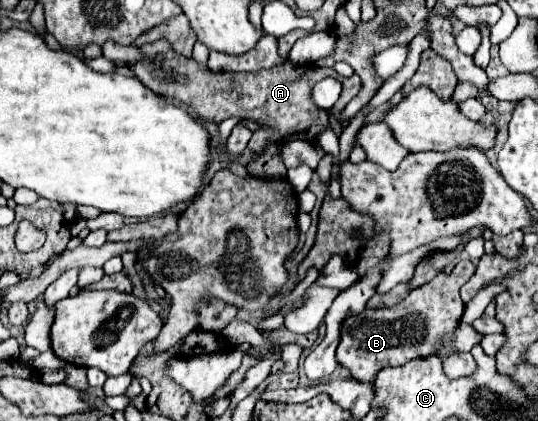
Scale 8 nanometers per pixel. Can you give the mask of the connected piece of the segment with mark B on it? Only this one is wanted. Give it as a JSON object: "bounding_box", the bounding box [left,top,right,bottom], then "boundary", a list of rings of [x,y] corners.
{"bounding_box":[337,260,475,382],"boundary":[[[463,260],[455,266],[451,274],[439,272],[431,282],[419,286],[405,298],[405,302],[399,302],[397,306],[391,308],[365,308],[361,314],[351,314],[349,318],[343,320],[341,324],[341,340],[337,346],[337,362],[345,366],[351,376],[359,382],[373,382],[375,374],[381,368],[387,366],[401,366],[409,362],[411,358],[427,358],[427,356],[439,356],[437,354],[437,342],[439,340],[453,340],[455,330],[459,328],[459,320],[463,314],[463,300],[459,296],[457,286],[461,288],[475,272],[475,266],[471,260]]]}

